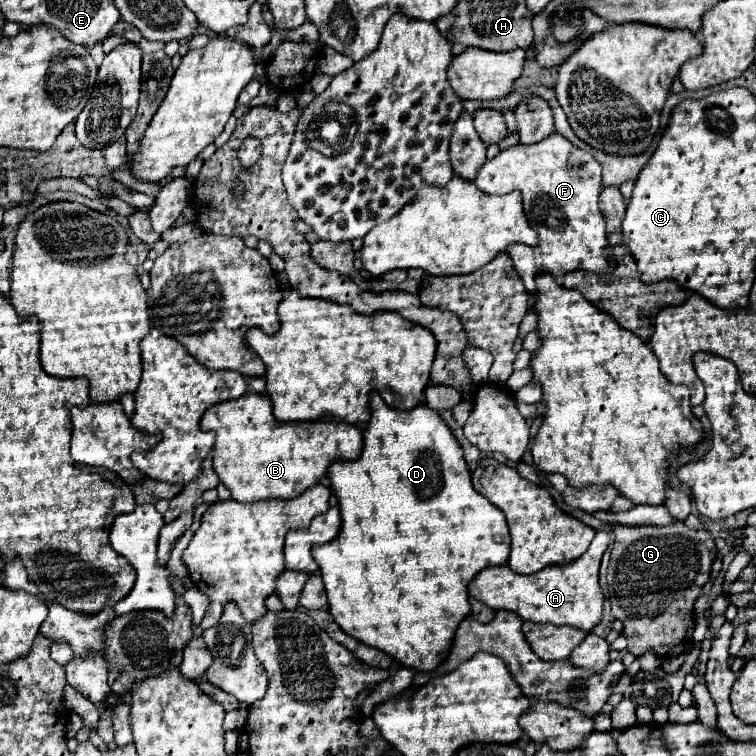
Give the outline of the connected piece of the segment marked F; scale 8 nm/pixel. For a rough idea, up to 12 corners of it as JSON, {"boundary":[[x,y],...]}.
{"boundary":[[559,132],[479,168],[487,194],[523,194],[539,244],[507,254],[535,272],[613,270],[597,206],[601,164]]}

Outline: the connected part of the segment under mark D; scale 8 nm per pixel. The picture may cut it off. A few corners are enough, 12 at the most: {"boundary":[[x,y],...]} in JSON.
{"boundary":[[371,392],[311,550],[345,634],[433,670],[507,562],[423,402]]}

